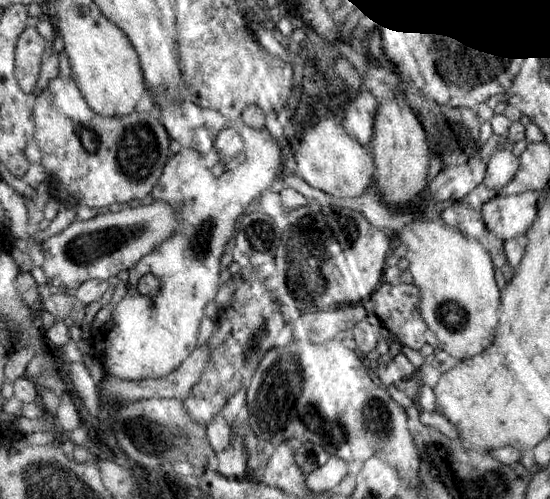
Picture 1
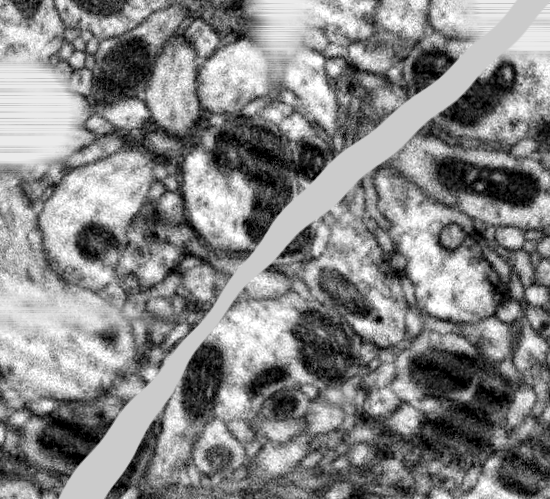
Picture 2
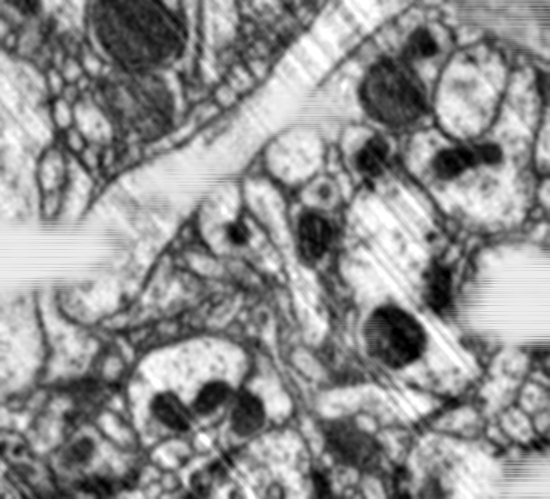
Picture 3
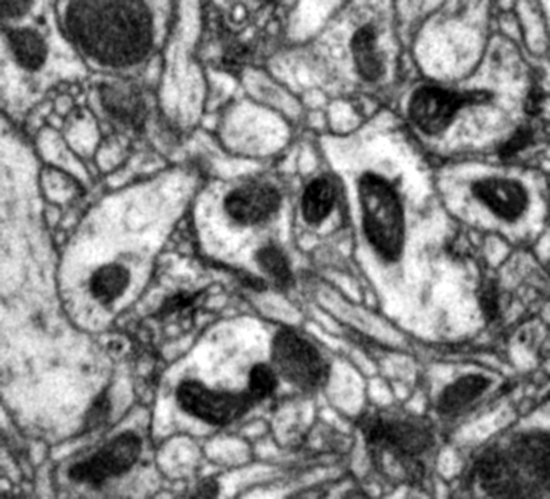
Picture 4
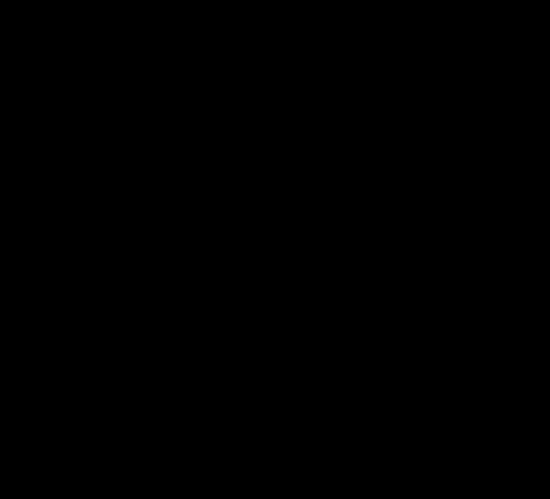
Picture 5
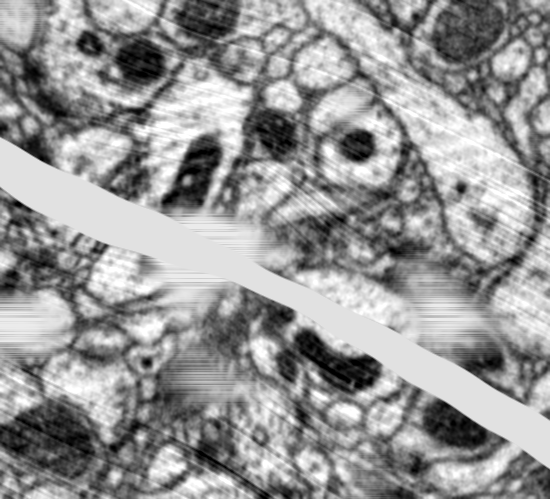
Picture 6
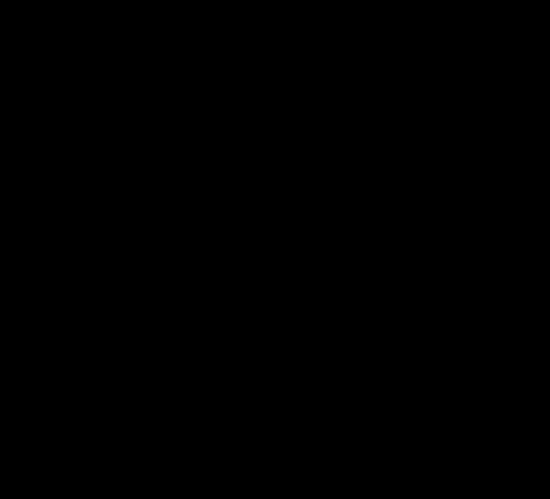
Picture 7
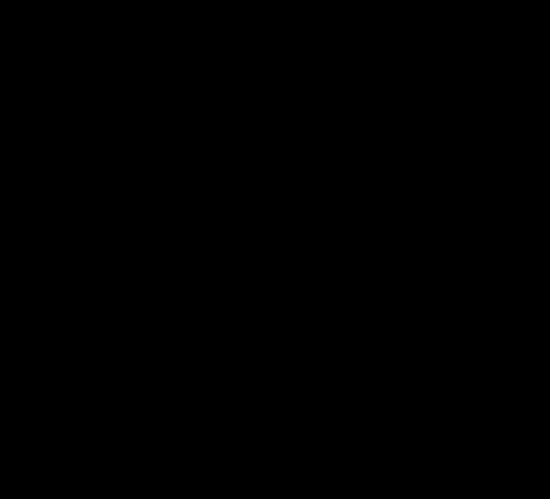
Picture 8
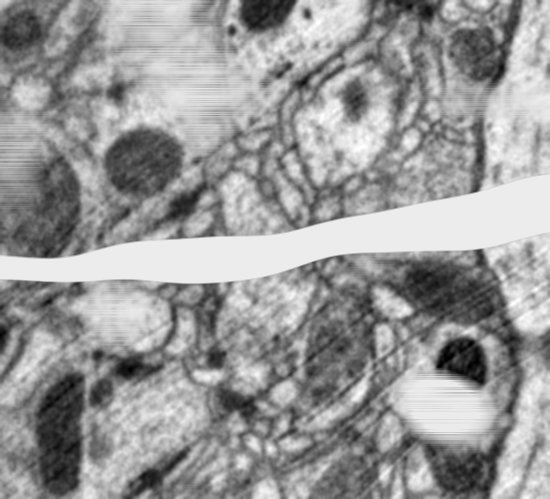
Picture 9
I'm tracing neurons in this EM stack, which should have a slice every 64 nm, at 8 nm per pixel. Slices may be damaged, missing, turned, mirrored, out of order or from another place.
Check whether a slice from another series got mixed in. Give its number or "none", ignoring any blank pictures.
9

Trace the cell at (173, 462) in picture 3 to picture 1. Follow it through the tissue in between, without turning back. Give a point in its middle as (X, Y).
(326, 479)

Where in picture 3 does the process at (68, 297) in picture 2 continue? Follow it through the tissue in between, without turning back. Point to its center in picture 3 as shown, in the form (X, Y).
(0, 119)

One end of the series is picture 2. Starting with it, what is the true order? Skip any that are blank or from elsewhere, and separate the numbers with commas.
2, 1, 4, 6, 3

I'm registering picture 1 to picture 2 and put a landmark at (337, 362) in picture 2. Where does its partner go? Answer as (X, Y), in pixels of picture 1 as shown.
(265, 419)

